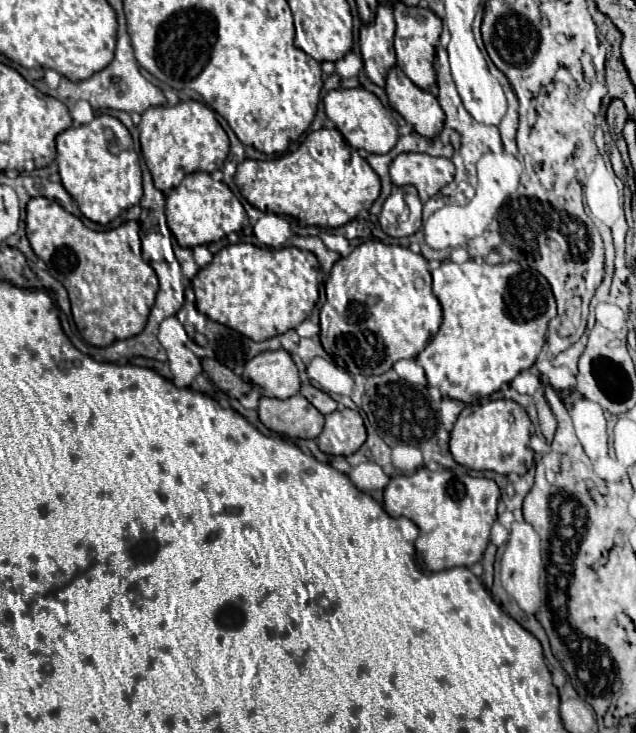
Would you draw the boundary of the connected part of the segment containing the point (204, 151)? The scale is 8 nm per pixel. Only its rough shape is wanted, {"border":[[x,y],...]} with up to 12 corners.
{"border":[[199,101],[141,115],[159,191],[223,169],[229,137]]}

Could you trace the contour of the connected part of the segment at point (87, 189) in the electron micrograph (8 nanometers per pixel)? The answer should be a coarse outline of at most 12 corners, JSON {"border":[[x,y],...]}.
{"border":[[111,115],[57,137],[63,187],[107,225],[143,197],[139,154]]}

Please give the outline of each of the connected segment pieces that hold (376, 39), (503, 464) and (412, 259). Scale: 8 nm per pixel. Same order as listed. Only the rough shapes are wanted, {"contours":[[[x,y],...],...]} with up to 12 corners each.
{"contours":[[[381,3],[359,39],[367,77],[385,87],[397,65],[393,11]],[[509,399],[467,405],[453,459],[475,471],[525,475],[531,419]],[[368,239],[333,265],[327,301],[381,375],[435,337],[427,259]]]}

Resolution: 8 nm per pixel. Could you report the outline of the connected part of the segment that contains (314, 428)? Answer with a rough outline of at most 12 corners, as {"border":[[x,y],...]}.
{"border":[[303,397],[259,399],[261,423],[315,439],[323,415]]}

